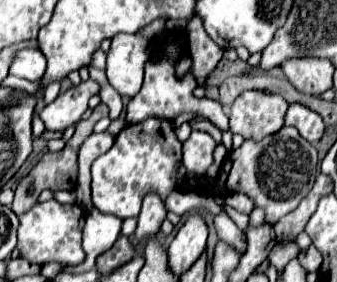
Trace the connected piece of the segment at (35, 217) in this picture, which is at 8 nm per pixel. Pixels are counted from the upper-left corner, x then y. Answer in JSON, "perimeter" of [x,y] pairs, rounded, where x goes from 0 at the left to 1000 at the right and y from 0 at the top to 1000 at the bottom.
{"perimeter":[[[163,706],[104,727],[80,755],[56,762],[56,812],[50,812],[50,883],[62,911],[86,918],[92,933],[128,940],[145,926],[175,926],[199,940],[234,940],[252,926],[246,876],[240,876],[240,819],[246,819],[246,770],[252,748],[217,727],[181,727]]]}

